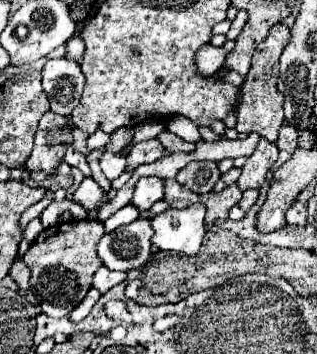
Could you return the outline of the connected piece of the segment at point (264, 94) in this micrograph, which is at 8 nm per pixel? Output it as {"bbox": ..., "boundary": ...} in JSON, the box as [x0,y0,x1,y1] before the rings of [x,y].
{"bbox":[236,23,288,141],"boundary":[[[278,23],[272,25],[266,39],[256,47],[254,55],[252,55],[252,67],[248,71],[248,75],[244,77],[244,83],[240,87],[240,99],[238,99],[238,107],[236,107],[236,131],[242,133],[252,133],[256,131],[260,137],[268,139],[268,141],[276,141],[278,139],[278,129],[284,121],[284,95],[278,91],[276,81],[278,81],[278,59],[282,53],[282,47],[286,45],[288,39],[288,27]]]}

